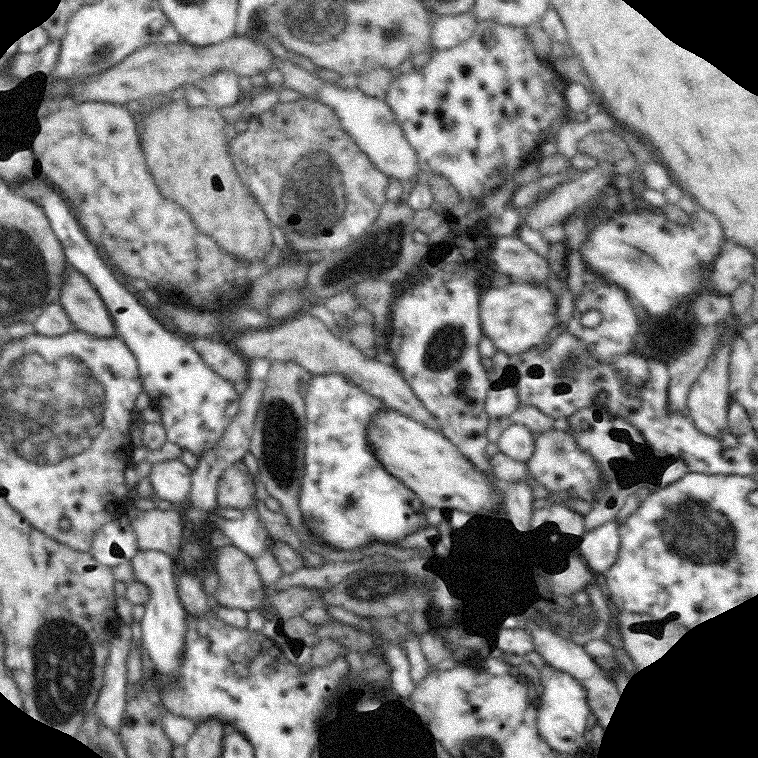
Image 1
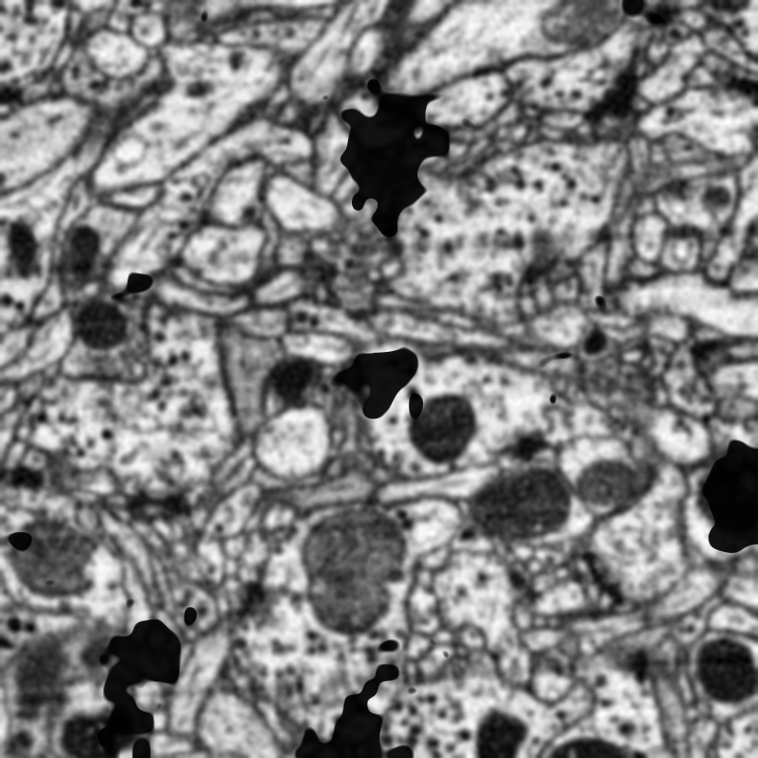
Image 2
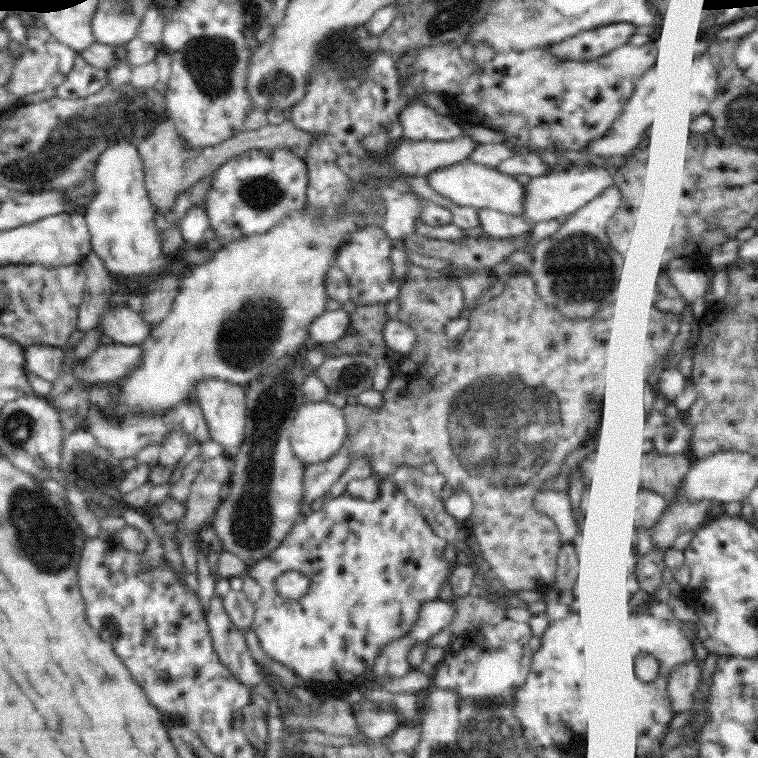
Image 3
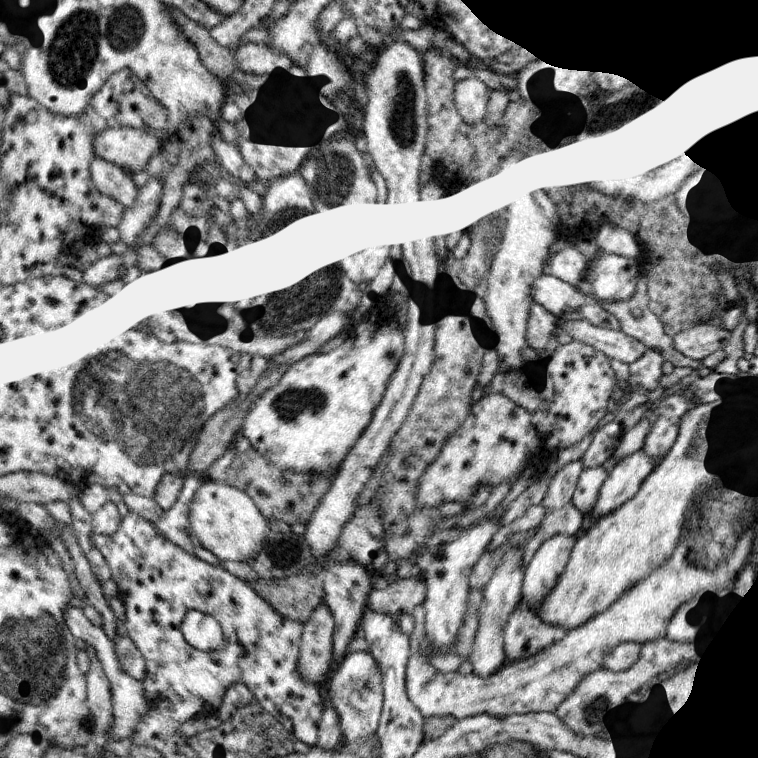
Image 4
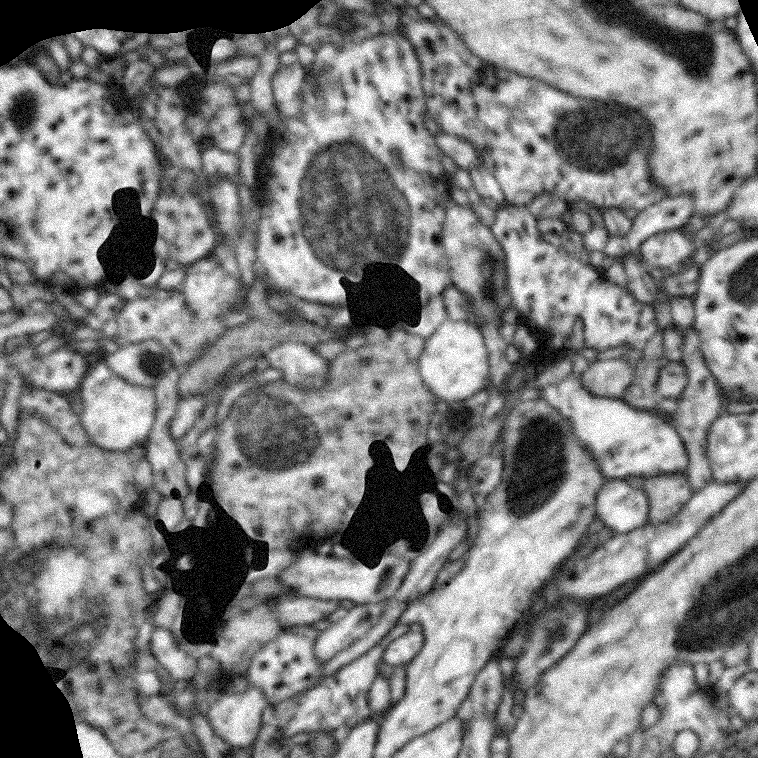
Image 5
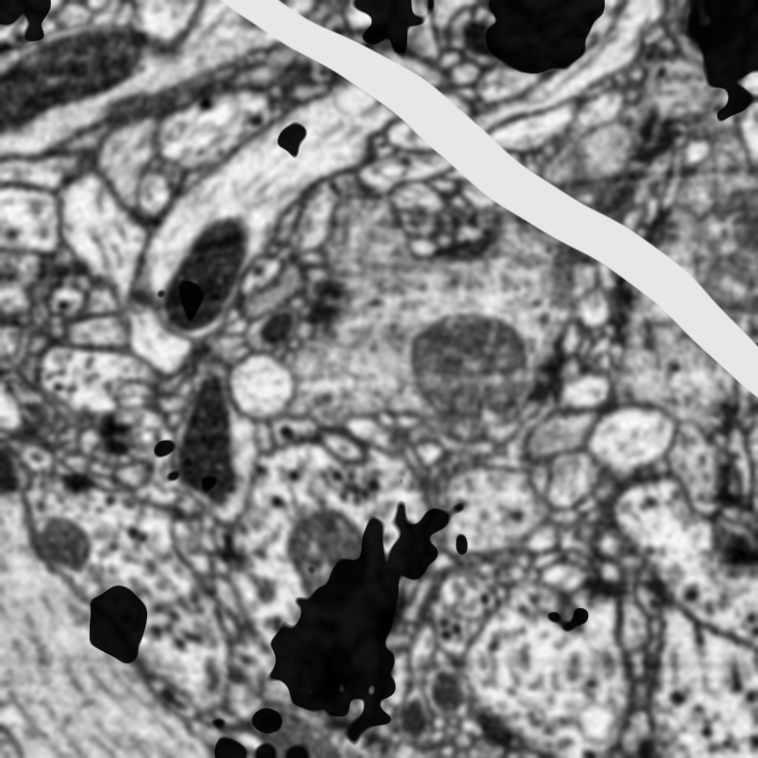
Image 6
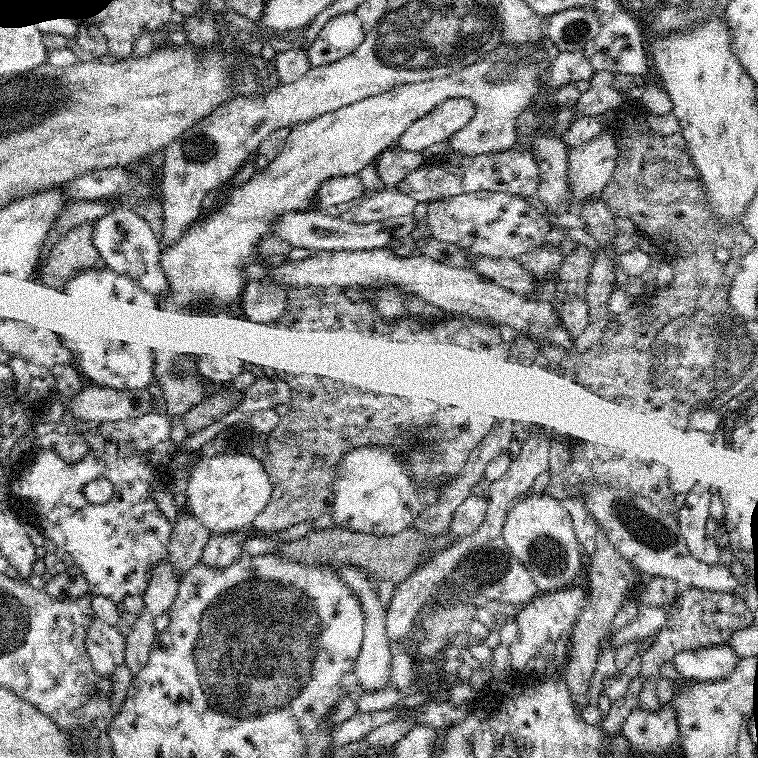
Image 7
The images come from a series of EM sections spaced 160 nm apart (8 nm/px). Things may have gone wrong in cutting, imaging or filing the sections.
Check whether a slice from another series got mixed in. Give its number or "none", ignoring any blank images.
1

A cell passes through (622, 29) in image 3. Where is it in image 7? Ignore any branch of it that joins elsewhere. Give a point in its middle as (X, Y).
(454, 115)

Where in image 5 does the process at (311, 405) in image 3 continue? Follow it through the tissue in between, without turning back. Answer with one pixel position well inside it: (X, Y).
(455, 364)

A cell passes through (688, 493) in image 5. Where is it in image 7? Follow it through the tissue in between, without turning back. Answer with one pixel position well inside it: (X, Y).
(78, 251)

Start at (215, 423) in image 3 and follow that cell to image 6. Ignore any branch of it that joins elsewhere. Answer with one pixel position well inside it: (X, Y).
(114, 247)

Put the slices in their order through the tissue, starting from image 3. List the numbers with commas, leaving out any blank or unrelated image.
3, 6, 5, 7, 4, 2

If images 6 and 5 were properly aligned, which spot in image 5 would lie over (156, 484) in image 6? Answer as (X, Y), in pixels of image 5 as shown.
(520, 229)

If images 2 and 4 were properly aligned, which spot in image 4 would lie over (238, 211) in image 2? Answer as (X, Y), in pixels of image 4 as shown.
(410, 686)

